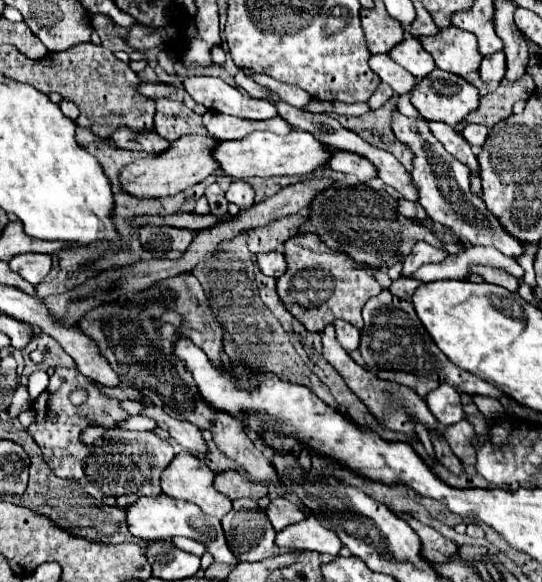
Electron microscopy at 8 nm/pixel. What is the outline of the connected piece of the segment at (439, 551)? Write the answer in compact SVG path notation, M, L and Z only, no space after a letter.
M397 512L399 516L403 516L403 520L407 520L407 524L411 528L417 530L421 542L423 542L423 554L429 562L435 562L435 564L445 564L445 562L451 562L451 558L457 554L457 544L445 536L441 536L437 530L433 530L431 526L425 526L421 524L419 520L415 520L411 514L401 514Z

